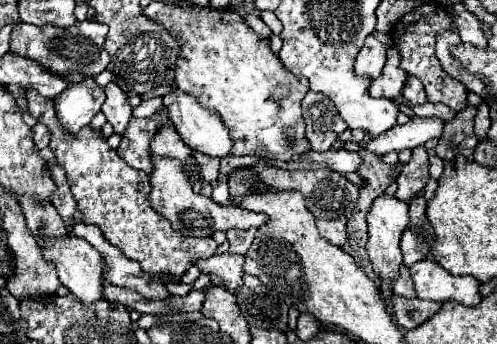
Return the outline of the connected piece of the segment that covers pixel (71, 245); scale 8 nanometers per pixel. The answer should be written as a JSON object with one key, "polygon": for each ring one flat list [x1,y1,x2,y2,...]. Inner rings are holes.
{"polygon":[[67,234,65,238,41,238,41,254,47,262,51,262,57,268,61,284,67,286,83,304,93,304,99,298,103,298,103,258,93,246,89,246,89,242,71,234]]}

